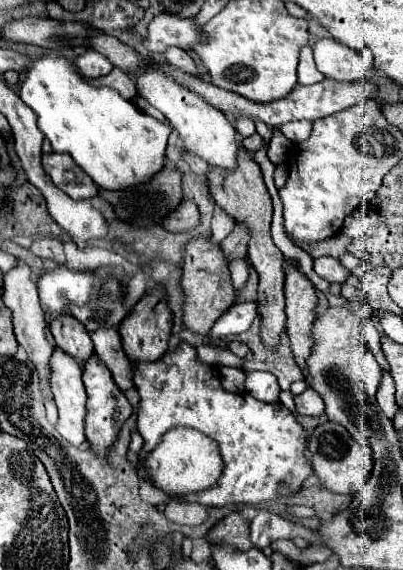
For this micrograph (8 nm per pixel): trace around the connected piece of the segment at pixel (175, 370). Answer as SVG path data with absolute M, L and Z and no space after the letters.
M180 342L176 350L166 352L162 358L154 362L138 362L134 372L134 384L140 394L140 408L138 408L138 432L144 438L142 458L158 444L158 438L174 426L190 426L206 436L214 438L220 446L224 458L224 472L220 480L196 494L182 496L180 500L186 502L200 502L204 506L234 506L234 504L260 504L272 500L276 496L284 496L290 492L300 490L304 480L312 474L310 460L306 458L306 436L308 432L302 424L294 418L294 414L282 402L260 402L246 392L226 392L216 376L216 368L198 360L196 348L188 342Z

